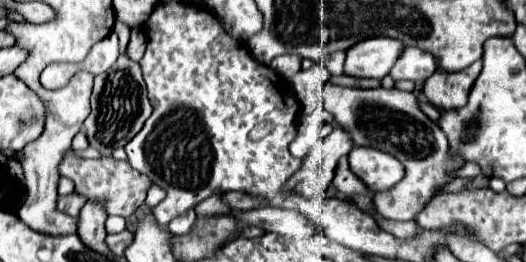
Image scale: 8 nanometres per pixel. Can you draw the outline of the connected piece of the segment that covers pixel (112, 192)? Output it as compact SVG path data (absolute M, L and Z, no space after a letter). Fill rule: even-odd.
M68 150L64 154L64 160L58 166L60 176L66 176L74 182L76 194L84 196L86 200L98 200L104 204L106 214L130 218L138 206L144 204L146 192L152 186L152 180L140 172L136 172L128 162L124 160L84 160L74 154L74 150Z

